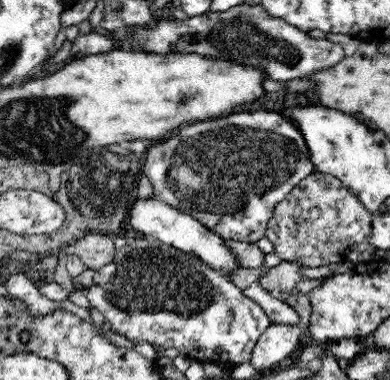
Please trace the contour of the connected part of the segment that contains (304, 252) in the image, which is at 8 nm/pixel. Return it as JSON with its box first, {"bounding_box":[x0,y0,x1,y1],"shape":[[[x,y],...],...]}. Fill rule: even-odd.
{"bounding_box":[267,171,373,268],"shape":[[[316,171],[308,175],[276,205],[268,221],[267,237],[274,245],[276,255],[286,261],[296,261],[315,268],[342,263],[354,257],[354,248],[372,235],[373,212],[369,212],[340,179]]]}

